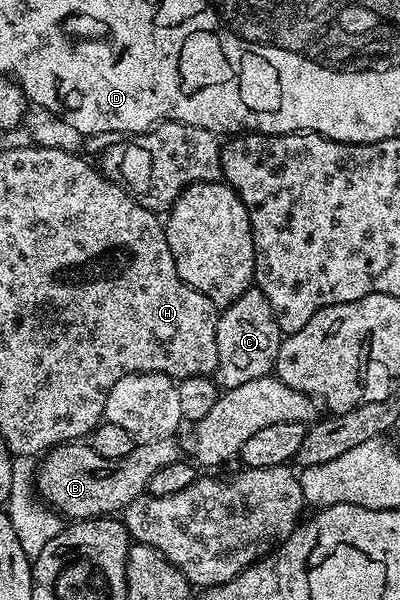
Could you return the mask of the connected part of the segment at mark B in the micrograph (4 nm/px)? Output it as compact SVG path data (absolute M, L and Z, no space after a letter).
M174 436L157 437L154 441L136 444L125 459L101 459L101 455L97 455L97 451L93 451L87 443L54 446L37 465L35 488L38 496L67 519L122 514L123 508L133 503L133 499L147 493L149 479L153 479L159 468L180 460L181 453L175 440Z

